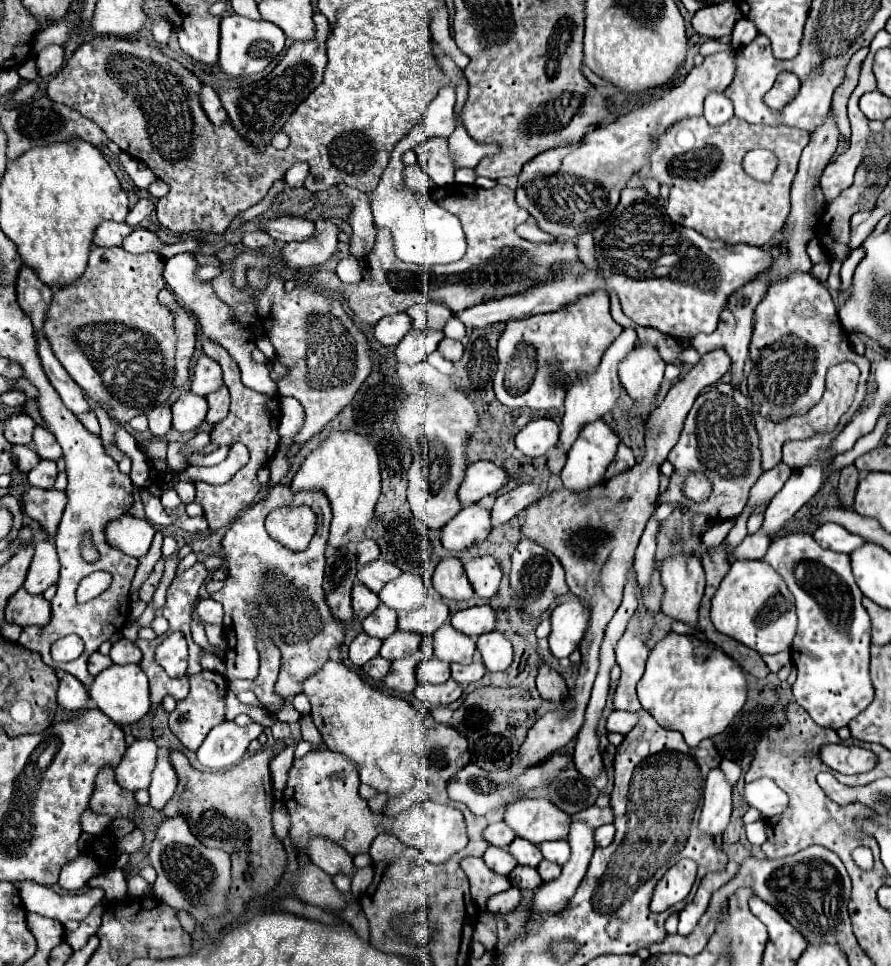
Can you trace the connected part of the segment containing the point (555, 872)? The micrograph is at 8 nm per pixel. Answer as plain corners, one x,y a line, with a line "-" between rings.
543,859
543,861
537,865
537,871
539,871
541,879
543,879
545,883
549,883
549,881
553,881
553,879
557,879
557,877
561,875
561,865

